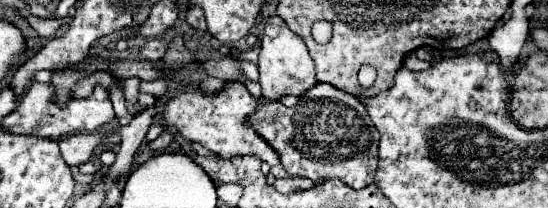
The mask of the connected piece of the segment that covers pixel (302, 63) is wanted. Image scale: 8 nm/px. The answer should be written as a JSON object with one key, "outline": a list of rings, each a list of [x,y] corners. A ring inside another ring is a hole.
{"outline":[[[270,17],[266,23],[258,61],[260,61],[258,83],[262,85],[262,99],[280,101],[280,97],[284,97],[284,95],[304,95],[310,87],[316,85],[314,63],[308,55],[304,41],[300,37],[296,37],[296,33],[292,33],[288,29],[288,25],[284,25],[284,21],[280,21],[280,17]]]}

